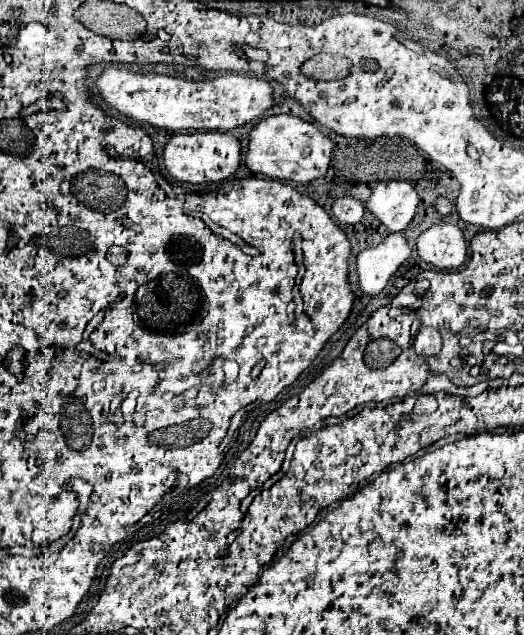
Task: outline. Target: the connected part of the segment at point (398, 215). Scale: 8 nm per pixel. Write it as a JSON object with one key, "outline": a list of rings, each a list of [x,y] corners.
{"outline":[[[387,181],[385,185],[377,185],[377,187],[373,189],[373,195],[371,195],[369,201],[367,201],[367,209],[369,209],[389,231],[403,231],[403,229],[411,223],[411,219],[413,219],[413,215],[415,215],[415,209],[417,209],[417,203],[419,203],[417,191],[413,189],[411,183],[407,183],[407,181]]]}

